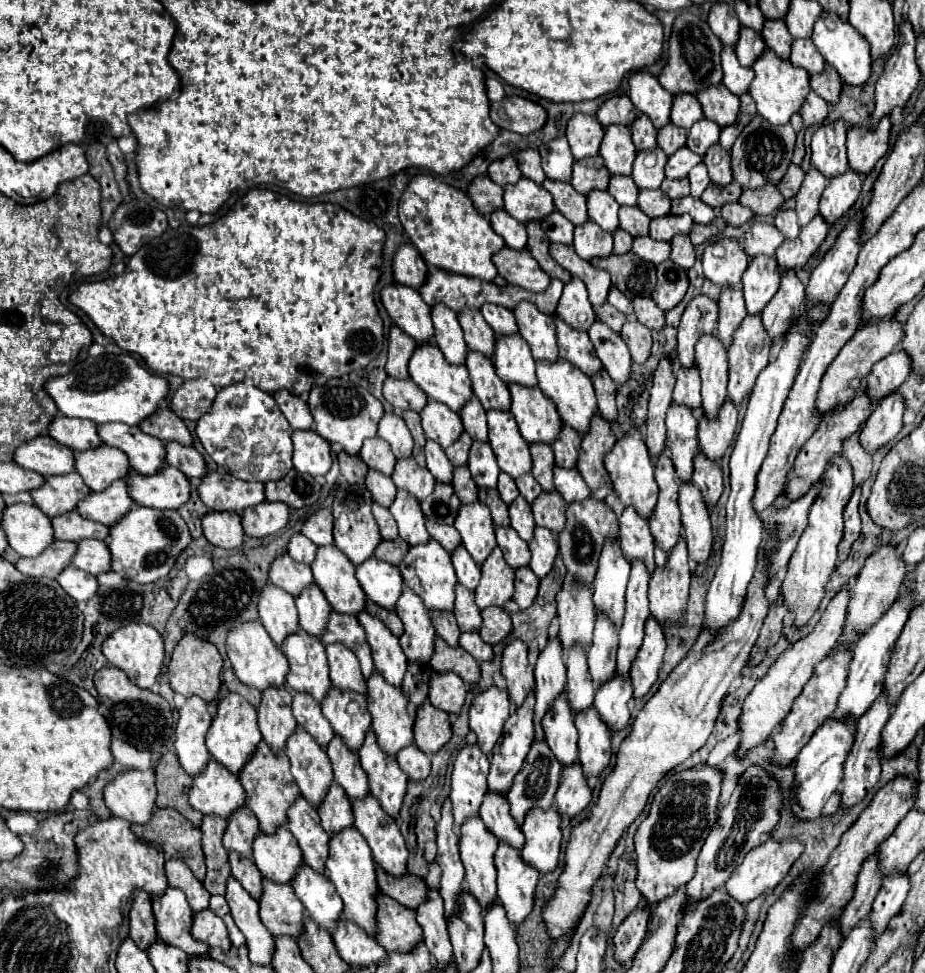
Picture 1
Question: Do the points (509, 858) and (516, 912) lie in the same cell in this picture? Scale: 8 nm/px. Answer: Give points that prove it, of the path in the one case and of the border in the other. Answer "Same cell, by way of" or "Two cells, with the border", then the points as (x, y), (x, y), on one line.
Same cell, by way of (512, 885)

